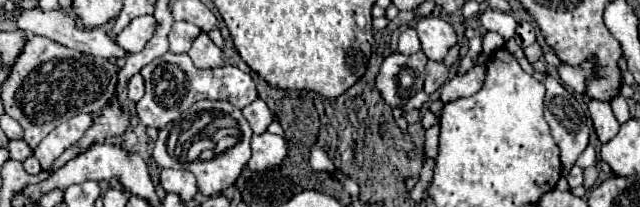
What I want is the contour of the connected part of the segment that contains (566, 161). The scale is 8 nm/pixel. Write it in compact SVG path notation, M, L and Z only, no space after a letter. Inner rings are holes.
M533 74L545 88L547 88L547 96L545 96L545 120L551 126L551 134L557 142L557 146L561 148L561 162L563 162L563 174L569 172L569 168L575 164L575 160L579 158L579 154L587 148L589 142L589 128L585 124L585 112L579 104L579 100L553 76L549 74Z

